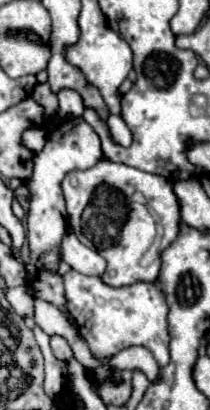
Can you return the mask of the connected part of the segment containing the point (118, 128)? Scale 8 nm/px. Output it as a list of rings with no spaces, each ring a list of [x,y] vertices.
[[[110,115],[108,127],[110,127],[110,131],[112,131],[112,137],[118,141],[118,145],[122,145],[122,147],[132,145],[132,133],[130,133],[130,129],[128,129],[128,125],[124,123],[122,117]]]

